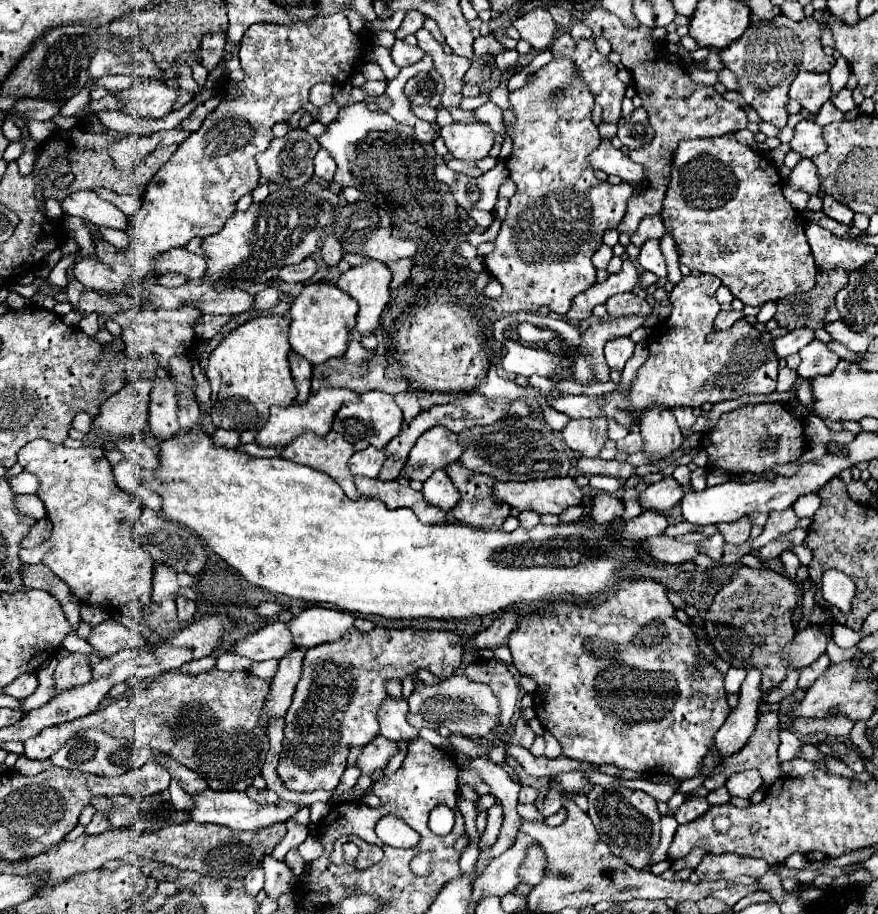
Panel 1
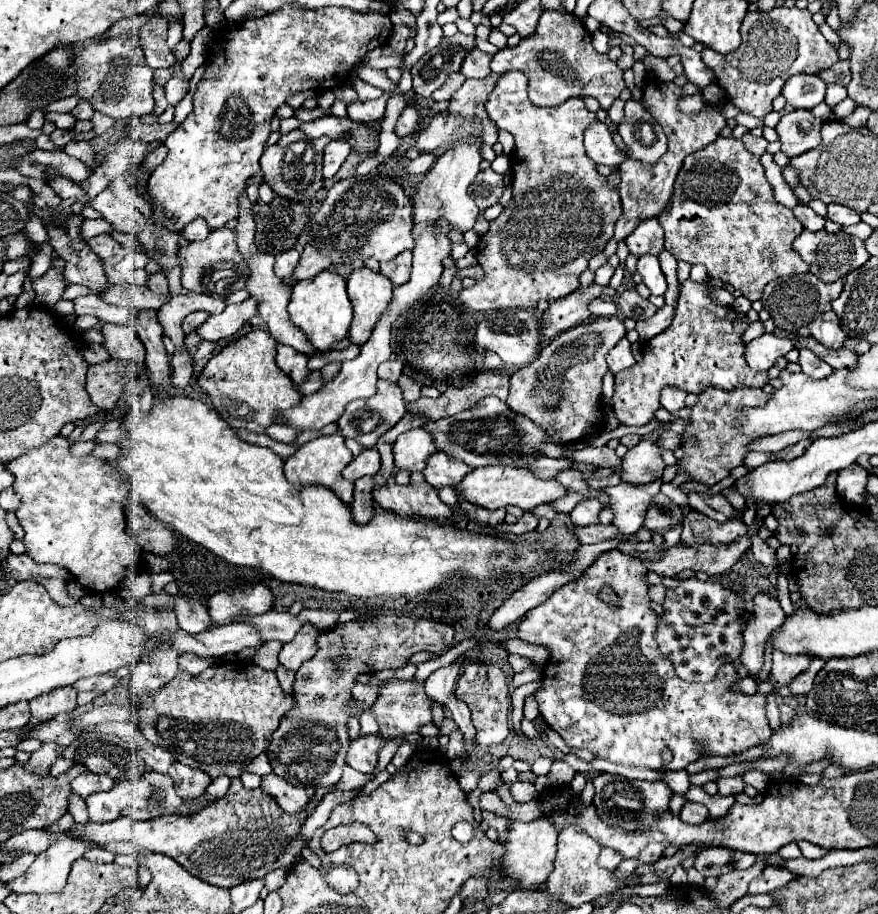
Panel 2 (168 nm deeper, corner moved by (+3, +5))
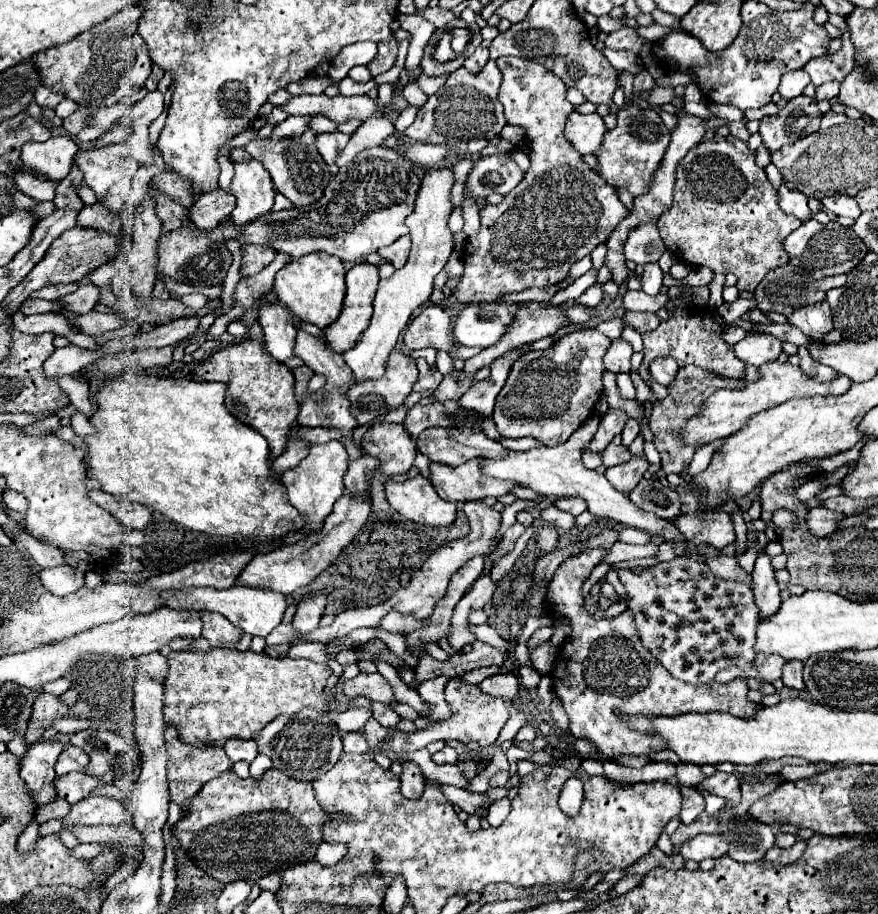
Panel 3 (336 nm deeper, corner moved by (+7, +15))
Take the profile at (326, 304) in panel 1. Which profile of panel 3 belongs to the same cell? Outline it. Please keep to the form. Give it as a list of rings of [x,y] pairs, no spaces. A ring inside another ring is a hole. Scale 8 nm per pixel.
[[[312,252],[304,258],[294,258],[282,272],[276,274],[274,292],[284,300],[288,308],[294,308],[294,314],[308,324],[314,324],[318,328],[328,328],[342,310],[342,300],[346,294],[344,286],[344,264],[326,252]]]

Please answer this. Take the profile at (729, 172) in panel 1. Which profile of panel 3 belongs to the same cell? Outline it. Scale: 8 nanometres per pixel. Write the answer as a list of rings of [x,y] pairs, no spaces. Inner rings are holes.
[[[714,134],[710,140],[700,142],[692,148],[678,164],[676,172],[676,188],[674,188],[674,204],[658,218],[658,230],[666,244],[666,248],[678,258],[694,266],[708,266],[720,274],[736,274],[738,276],[738,290],[754,292],[760,280],[776,266],[782,266],[790,260],[784,252],[786,236],[796,230],[802,222],[796,216],[786,214],[778,206],[778,192],[768,182],[764,170],[756,164],[756,152],[748,148],[748,142],[742,142],[728,136]]]

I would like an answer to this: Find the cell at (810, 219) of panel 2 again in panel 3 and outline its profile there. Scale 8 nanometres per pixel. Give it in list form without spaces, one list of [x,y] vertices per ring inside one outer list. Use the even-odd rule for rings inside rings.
[[[784,184],[778,188],[778,196],[780,196],[780,208],[786,214],[794,214],[796,218],[800,218],[802,222],[812,218],[812,210],[808,208],[808,200],[802,192],[798,190],[788,190]]]

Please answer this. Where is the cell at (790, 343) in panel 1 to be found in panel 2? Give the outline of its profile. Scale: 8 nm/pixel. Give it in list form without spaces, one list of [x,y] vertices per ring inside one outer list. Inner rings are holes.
[[[762,334],[746,344],[744,358],[750,368],[768,372],[776,364],[776,360],[782,358],[792,348],[794,344],[788,338],[776,338],[774,334]]]

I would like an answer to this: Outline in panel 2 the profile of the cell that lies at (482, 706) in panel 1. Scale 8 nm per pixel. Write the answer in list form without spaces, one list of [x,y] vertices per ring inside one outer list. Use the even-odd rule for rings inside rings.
[[[388,680],[378,688],[378,698],[372,706],[376,722],[380,726],[380,734],[386,736],[402,736],[410,732],[418,732],[420,726],[432,722],[432,698],[426,696],[424,686],[416,680]]]

